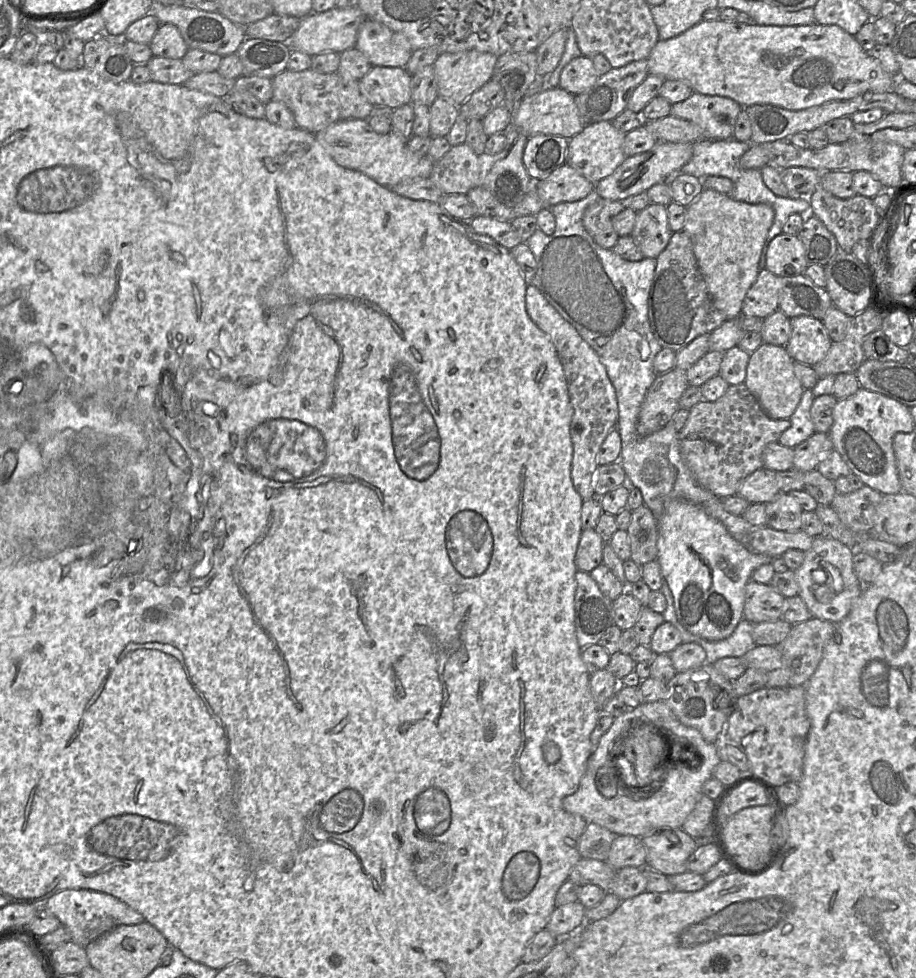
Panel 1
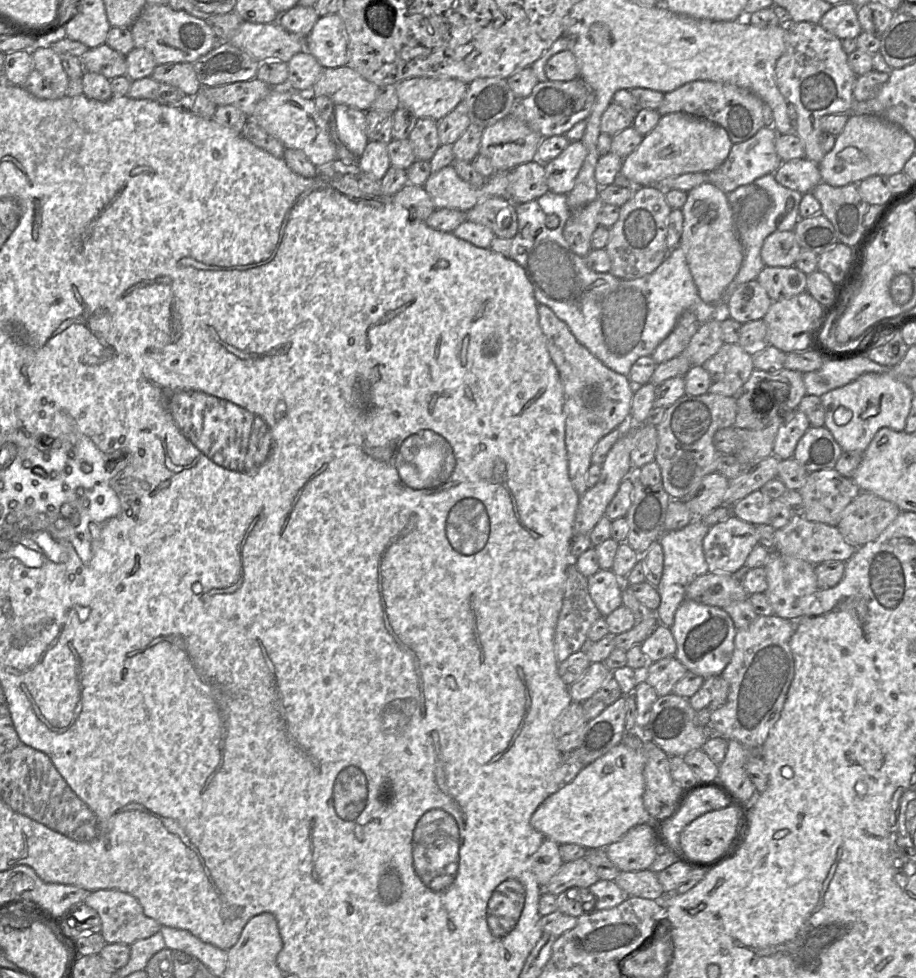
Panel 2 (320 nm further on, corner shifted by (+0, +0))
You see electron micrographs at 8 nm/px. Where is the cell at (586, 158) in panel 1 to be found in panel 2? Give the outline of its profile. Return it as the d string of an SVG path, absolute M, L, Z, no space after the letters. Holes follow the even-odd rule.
M572 141L557 157L546 163L545 175L549 191L569 193L586 156L587 149L582 141Z

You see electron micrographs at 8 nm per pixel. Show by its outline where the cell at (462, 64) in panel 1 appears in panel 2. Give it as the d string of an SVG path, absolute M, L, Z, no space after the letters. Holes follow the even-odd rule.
M414 77L396 83L399 107L411 111L417 119L430 118L441 120L451 112L463 99L468 84L448 77Z

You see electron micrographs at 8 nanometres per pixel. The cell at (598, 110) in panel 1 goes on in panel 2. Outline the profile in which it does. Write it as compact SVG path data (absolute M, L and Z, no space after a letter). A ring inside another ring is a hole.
M581 77L571 81L538 82L529 96L517 100L511 116L526 123L543 138L564 135L575 124L587 120L595 103L595 92Z

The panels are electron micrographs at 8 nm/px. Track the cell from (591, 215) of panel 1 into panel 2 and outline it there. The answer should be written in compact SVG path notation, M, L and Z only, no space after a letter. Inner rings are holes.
M595 199L589 204L572 211L563 229L564 239L574 253L585 257L591 248L591 236L598 223L598 215L604 203Z

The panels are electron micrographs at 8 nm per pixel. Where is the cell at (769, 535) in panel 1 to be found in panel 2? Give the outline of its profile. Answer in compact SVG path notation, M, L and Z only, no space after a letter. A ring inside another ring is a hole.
M733 515L711 526L703 539L703 551L709 572L732 575L745 565L756 545L756 526Z

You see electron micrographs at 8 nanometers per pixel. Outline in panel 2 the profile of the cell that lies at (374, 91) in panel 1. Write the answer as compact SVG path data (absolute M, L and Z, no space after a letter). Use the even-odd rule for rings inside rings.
M349 66L323 69L310 90L314 96L327 96L335 105L344 104L367 112L380 87L363 78Z

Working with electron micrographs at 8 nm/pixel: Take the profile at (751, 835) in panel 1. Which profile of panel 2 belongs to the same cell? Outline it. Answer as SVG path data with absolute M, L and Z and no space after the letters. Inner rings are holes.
M734 806L709 811L680 834L681 854L690 861L708 861L723 854L737 828L739 809Z

